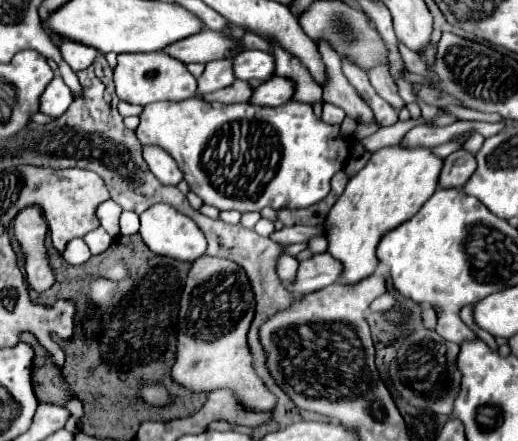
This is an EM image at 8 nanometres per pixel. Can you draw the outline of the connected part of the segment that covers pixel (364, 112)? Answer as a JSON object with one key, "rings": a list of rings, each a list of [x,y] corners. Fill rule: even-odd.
{"rings":[[[324,42],[318,44],[318,50],[322,54],[322,60],[324,60],[324,64],[328,68],[328,76],[330,76],[330,82],[324,86],[324,102],[330,102],[330,104],[342,108],[346,112],[346,116],[350,116],[358,124],[372,124],[374,114],[372,114],[370,106],[348,84],[346,76],[342,74],[340,56]]]}

